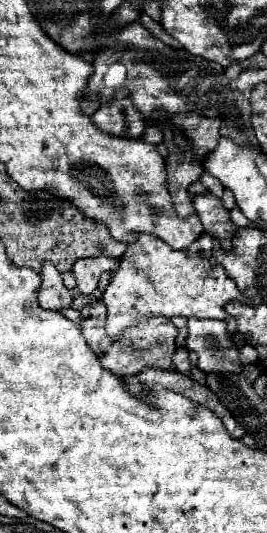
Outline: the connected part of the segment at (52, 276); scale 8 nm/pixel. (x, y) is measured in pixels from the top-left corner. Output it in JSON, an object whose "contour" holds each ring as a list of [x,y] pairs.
{"contour":[[[43,262],[41,266],[41,288],[37,292],[37,300],[41,308],[47,308],[47,310],[69,308],[73,300],[71,292],[65,288],[61,280],[61,274],[57,272],[57,268],[51,262]]]}

